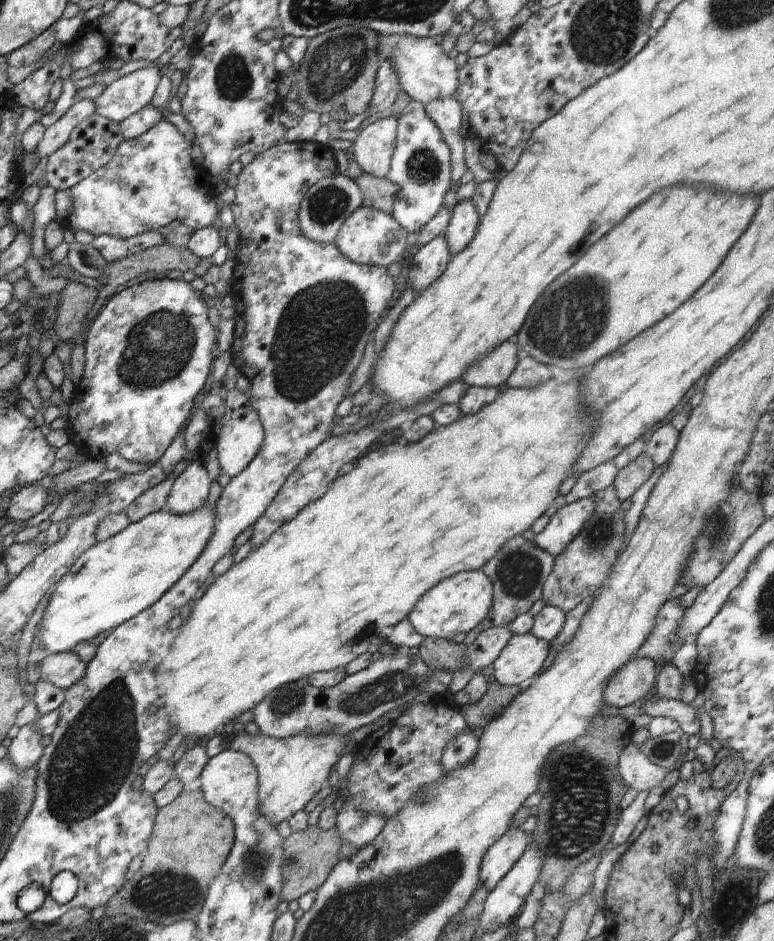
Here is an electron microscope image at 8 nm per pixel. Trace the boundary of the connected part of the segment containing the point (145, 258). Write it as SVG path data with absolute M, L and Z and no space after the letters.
M164 242L139 253L109 261L101 276L97 278L100 296L108 298L124 287L128 280L148 272L163 274L168 270L180 269L185 273L188 270L193 271L200 259L187 246L177 247Z

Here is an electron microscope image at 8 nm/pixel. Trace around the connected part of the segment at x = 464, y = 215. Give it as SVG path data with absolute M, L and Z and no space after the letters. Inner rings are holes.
M471 199L458 202L454 206L452 218L444 234L451 258L461 253L471 243L479 220L479 214Z

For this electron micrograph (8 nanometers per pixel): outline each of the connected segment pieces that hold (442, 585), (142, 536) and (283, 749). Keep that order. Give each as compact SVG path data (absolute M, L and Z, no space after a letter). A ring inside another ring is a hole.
M482 569L464 571L440 581L414 605L407 616L410 624L426 638L443 638L452 641L458 634L467 634L478 626L490 612L493 603L493 586Z
M207 503L192 512L181 515L168 510L156 511L138 522L130 523L113 537L96 542L74 561L68 572L57 582L56 590L51 594L43 618L38 625L41 628L41 635L37 641L48 654L71 651L75 644L94 639L105 630L116 628L158 602L198 560L213 535L216 518L215 506L208 506Z
M307 732L286 738L274 738L263 735L243 734L232 735L228 745L233 751L240 751L249 756L257 768L259 780L259 803L261 813L273 824L278 825L288 820L304 807L318 791L332 783L335 776L335 765L340 760L340 754L348 746L348 735L338 733L320 733L311 735Z

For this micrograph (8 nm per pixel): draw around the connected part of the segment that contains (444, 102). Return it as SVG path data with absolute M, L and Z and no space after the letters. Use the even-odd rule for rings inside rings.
M452 96L436 99L424 105L426 114L439 128L443 139L451 150L451 182L458 183L466 174L465 140L460 135L463 110L461 104Z

